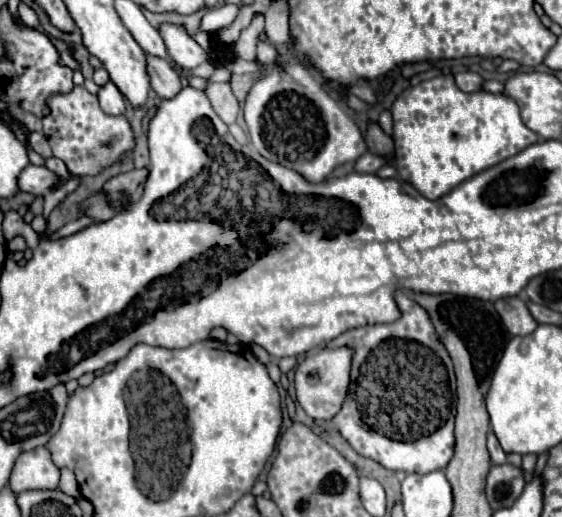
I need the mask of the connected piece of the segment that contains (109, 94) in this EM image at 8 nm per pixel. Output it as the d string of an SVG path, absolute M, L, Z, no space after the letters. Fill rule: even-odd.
M107 82L105 86L101 86L97 96L99 96L99 102L101 102L101 110L105 114L109 114L109 116L125 114L125 98L113 82Z

